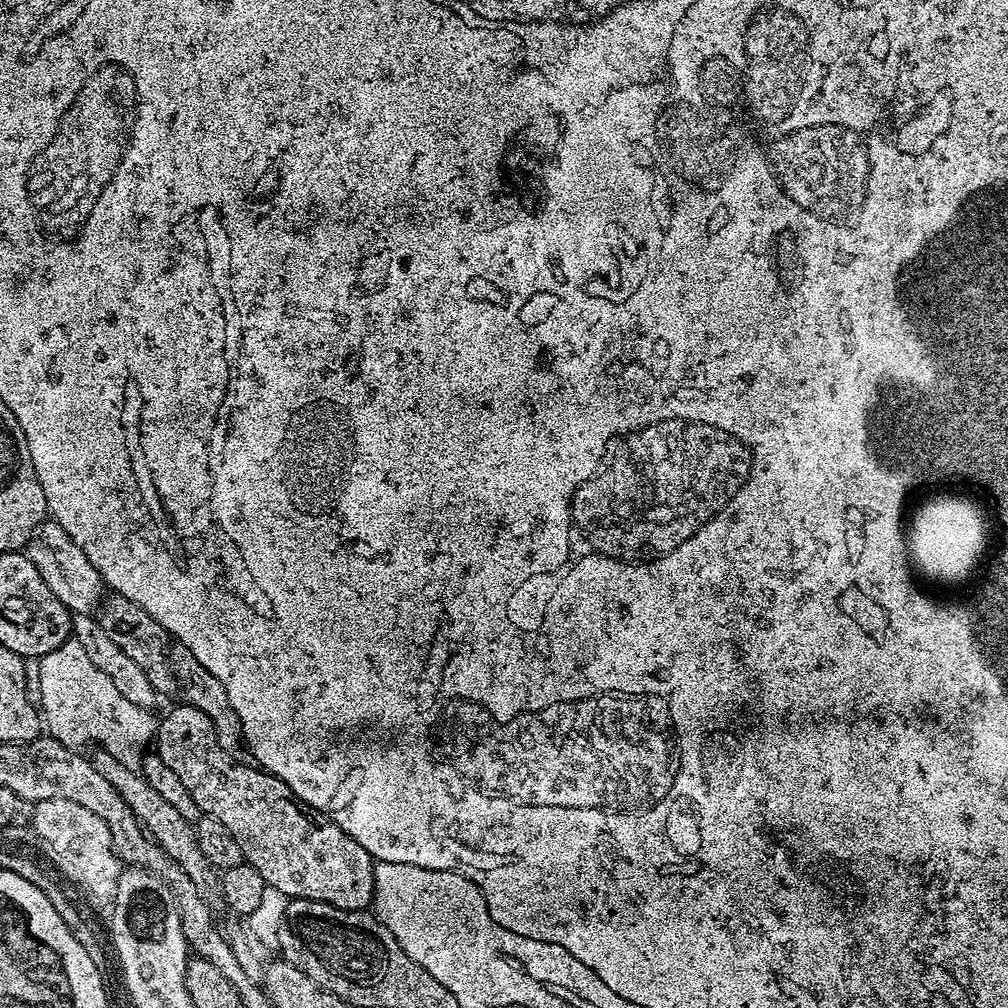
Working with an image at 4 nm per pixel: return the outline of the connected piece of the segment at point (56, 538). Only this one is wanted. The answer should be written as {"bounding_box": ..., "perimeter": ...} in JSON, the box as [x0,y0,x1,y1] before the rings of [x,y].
{"bounding_box":[26,518,106,614],"perimeter":[[[46,518],[36,527],[26,551],[38,574],[42,574],[42,582],[50,586],[50,594],[54,594],[54,598],[58,598],[58,602],[62,602],[69,612],[92,614],[99,609],[106,595],[106,585],[100,571],[92,565],[90,558],[86,558],[86,554],[82,554],[82,550],[78,550],[78,542],[74,542],[74,538],[70,538],[70,534],[66,534],[56,520]]]}

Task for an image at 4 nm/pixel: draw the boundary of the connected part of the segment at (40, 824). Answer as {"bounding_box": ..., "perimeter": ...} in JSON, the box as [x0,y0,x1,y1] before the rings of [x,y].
{"bounding_box":[30,798,122,909],"perimeter":[[[46,798],[35,801],[30,828],[48,847],[57,866],[88,895],[89,906],[107,909],[118,890],[122,864],[116,859],[112,835],[106,822],[102,822],[102,818],[91,810],[78,806],[78,802],[70,802],[66,798]]]}

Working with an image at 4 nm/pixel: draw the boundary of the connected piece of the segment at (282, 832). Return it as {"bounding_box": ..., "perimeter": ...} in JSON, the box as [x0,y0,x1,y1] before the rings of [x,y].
{"bounding_box":[154,702,374,912],"perimeter":[[[183,702],[168,712],[165,720],[161,719],[156,726],[154,752],[178,774],[182,786],[190,790],[190,798],[198,802],[201,813],[210,818],[218,818],[218,822],[226,825],[226,830],[234,834],[238,846],[242,846],[244,863],[254,866],[258,874],[262,874],[265,885],[280,890],[282,894],[297,900],[321,900],[330,906],[338,906],[338,910],[351,912],[365,911],[372,903],[374,894],[374,861],[372,855],[346,830],[342,830],[333,822],[331,816],[324,815],[307,804],[300,803],[296,795],[276,776],[265,772],[259,766],[251,764],[234,764],[230,754],[222,750],[216,737],[214,726],[202,710]]]}

